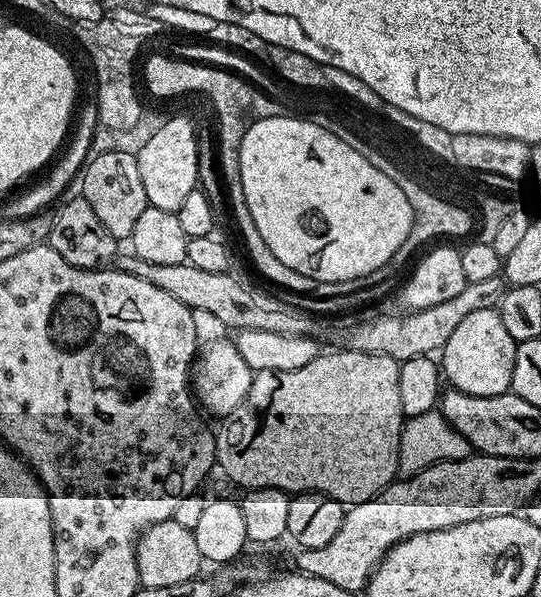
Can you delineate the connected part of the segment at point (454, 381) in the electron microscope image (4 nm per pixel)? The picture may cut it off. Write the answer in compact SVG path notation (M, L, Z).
M495 309L473 311L473 315L467 316L443 344L442 376L450 388L460 389L474 397L492 397L508 392L511 388L516 344L513 335L505 331L501 315Z

